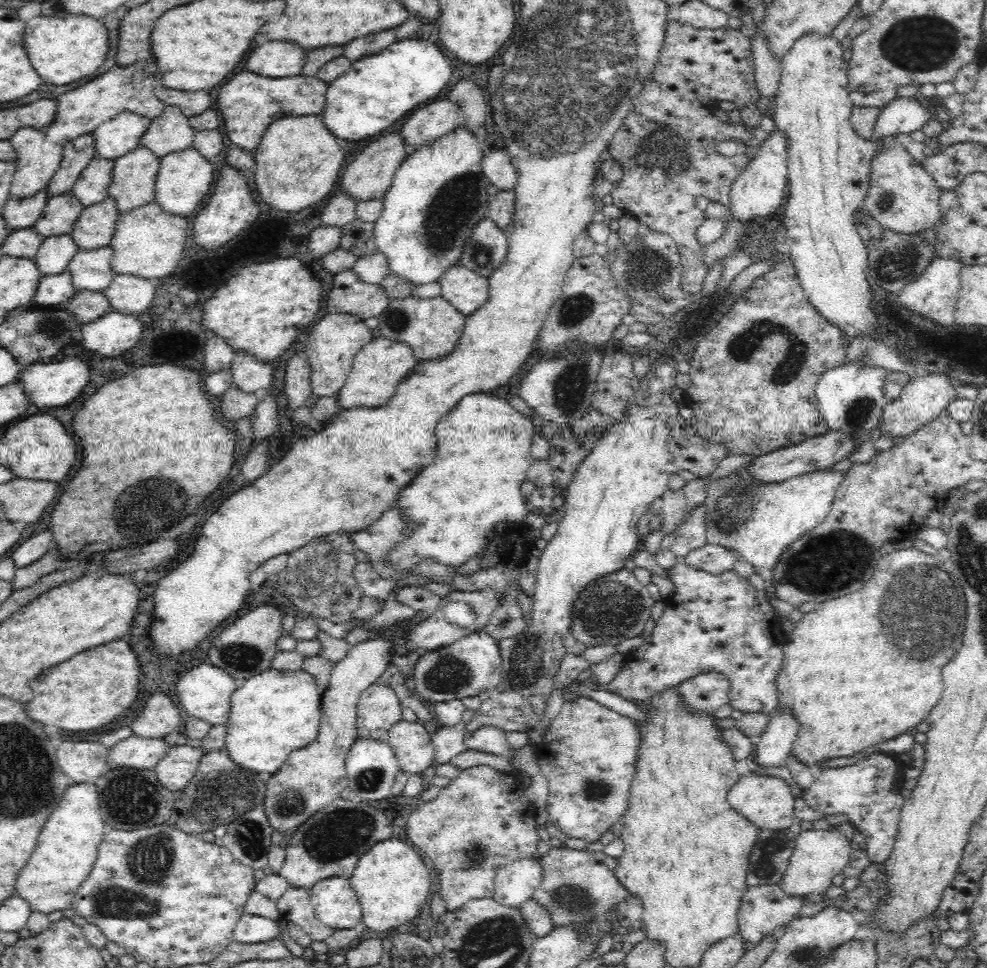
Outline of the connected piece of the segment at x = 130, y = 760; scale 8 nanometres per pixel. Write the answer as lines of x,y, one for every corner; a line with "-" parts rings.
129,736
109,750
110,766
154,769
172,751
166,737
142,738

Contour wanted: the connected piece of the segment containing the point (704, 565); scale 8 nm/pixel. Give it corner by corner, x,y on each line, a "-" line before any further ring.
706,543
698,550
692,550
688,556
682,558
688,565
704,570
708,573
718,574
723,570
732,570
740,555
736,551
720,544

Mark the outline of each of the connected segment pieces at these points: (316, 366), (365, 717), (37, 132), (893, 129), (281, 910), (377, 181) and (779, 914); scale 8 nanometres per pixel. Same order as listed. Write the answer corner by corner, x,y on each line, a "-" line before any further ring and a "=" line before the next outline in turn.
328,313
312,328
308,336
308,344
303,349
303,355
305,355
310,365
310,382
312,385
312,392
319,397
329,397
332,395
338,395
348,376
352,370
354,357
358,354
366,344
369,344
373,340
371,329
364,323
360,317
348,314
348,313
=
372,684
362,692
358,704
358,738
386,741
388,729
402,720
402,707
390,688
=
30,125
19,128
12,135
10,141
12,141
14,149
16,149
18,162
18,170
16,170
16,174
14,174
10,188
10,199
26,198
26,196
30,196
48,186
51,178
60,168
64,144
48,141
44,128
36,129
36,127
=
919,93
914,99
906,96
894,97
890,103
881,108
874,126
873,142
883,136
898,136
900,133
922,130
932,120
932,112
924,106
=
289,886
275,901
275,907
280,920
303,928
313,942
325,941
335,931
316,918
309,889
=
401,131
378,136
356,160
347,166
344,176
340,178
340,191
350,194
357,202
384,198
389,186
392,186
396,171
409,155
408,148
=
780,883
762,886
746,885
737,912
737,928
742,931
742,937
746,941
746,951
754,948
763,936
771,935
778,930
784,931
785,924
795,918
794,916
805,903
800,895
784,893

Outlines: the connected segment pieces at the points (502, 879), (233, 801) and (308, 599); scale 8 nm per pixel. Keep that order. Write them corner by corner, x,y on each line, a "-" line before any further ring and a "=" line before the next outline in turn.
526,857
512,861
498,871
495,878
493,897
502,905
519,908
523,902
532,898
536,888
540,886
543,872
540,858
=
225,749
207,752
202,758
198,772
184,788
181,799
176,800
172,814
165,824
187,834
199,836
204,831
214,831
220,825
227,826
245,812
263,806
266,784
267,782
260,778
260,773
233,762
=
347,532
326,534
290,552
288,566
278,580
278,584
284,588
284,596
301,611
348,626
351,626
353,614
360,608
360,599
364,596
354,575
354,568
359,562
350,536
351,533

